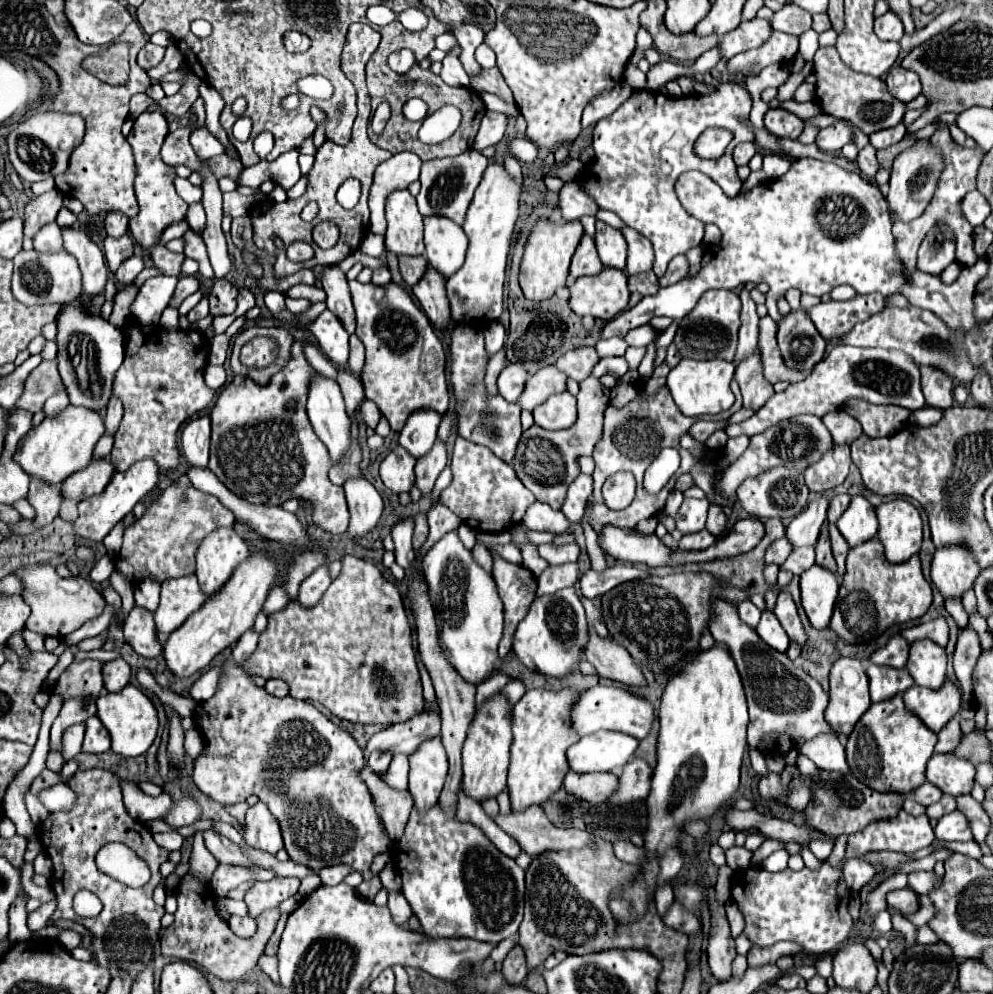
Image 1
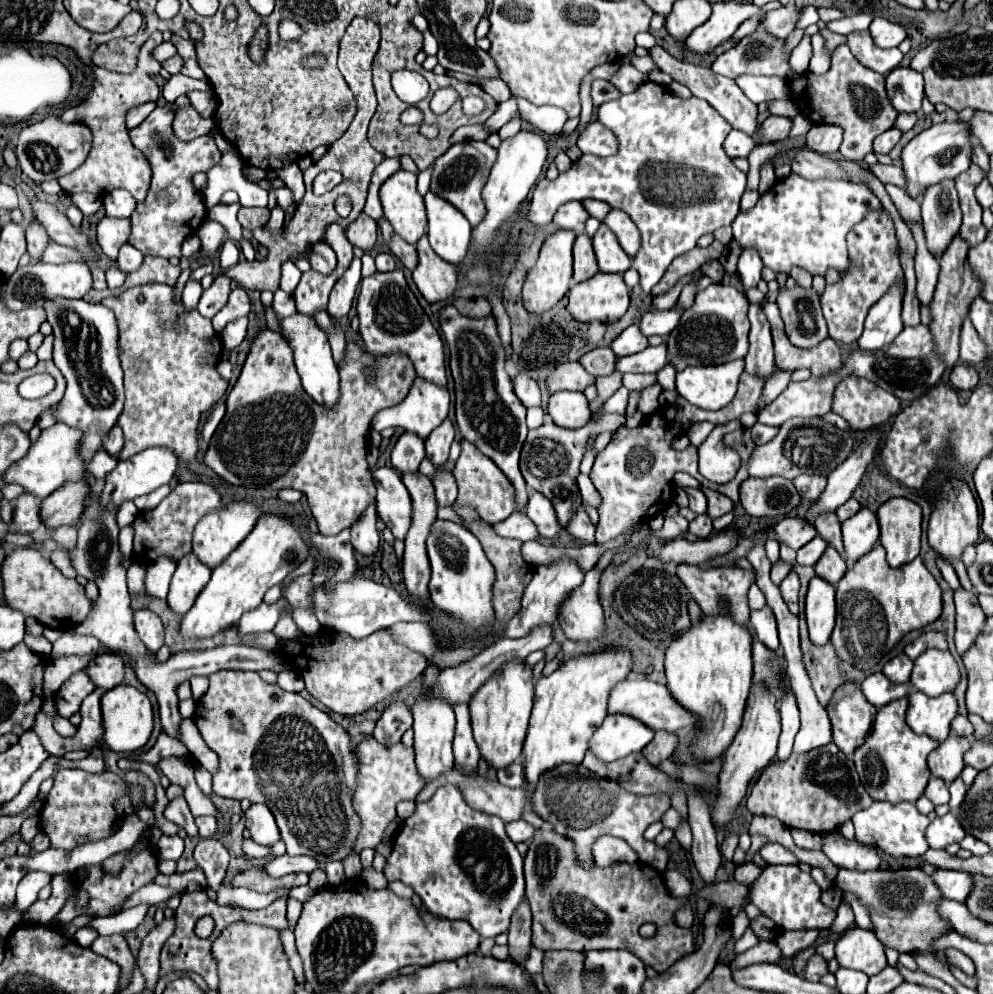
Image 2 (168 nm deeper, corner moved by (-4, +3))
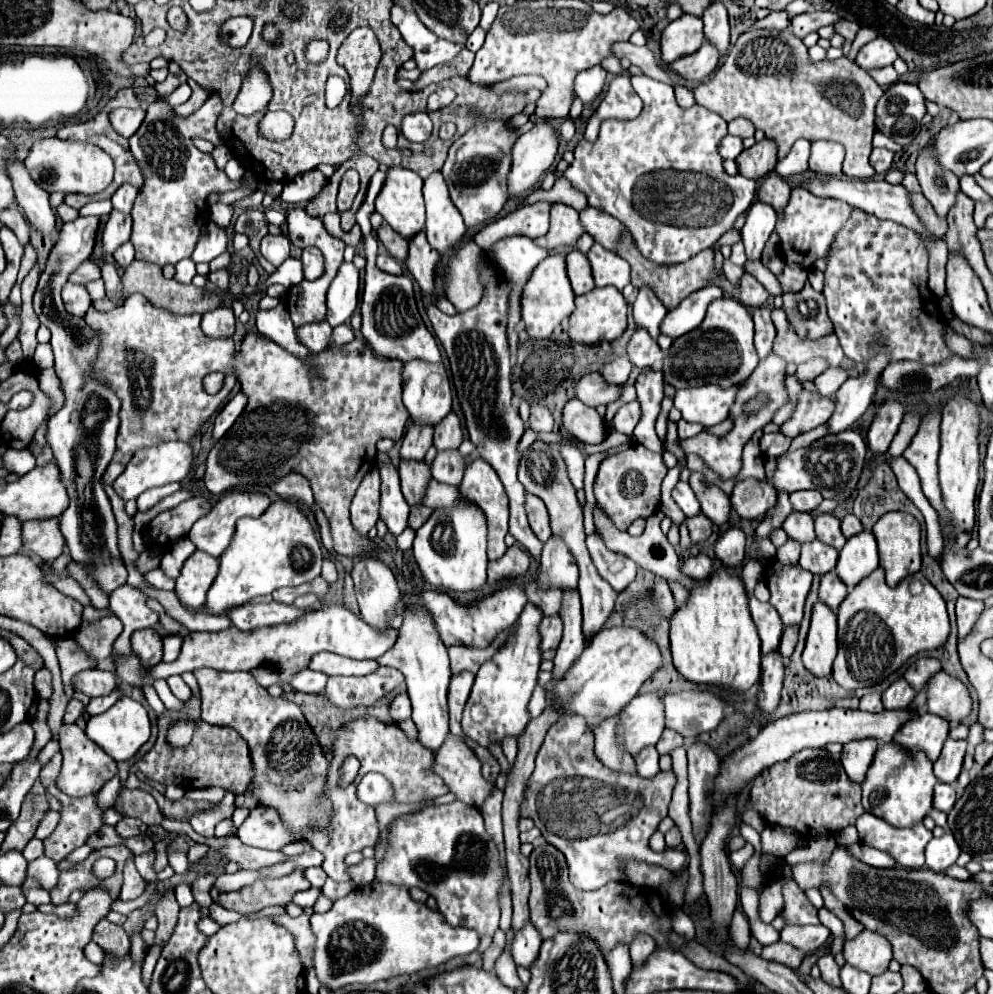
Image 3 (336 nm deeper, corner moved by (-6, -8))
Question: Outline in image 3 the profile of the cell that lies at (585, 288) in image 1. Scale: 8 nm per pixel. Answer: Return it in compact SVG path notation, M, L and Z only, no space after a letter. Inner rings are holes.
M596 287L586 295L576 297L576 309L570 315L568 335L576 343L600 343L600 341L614 341L626 331L626 315L628 303L616 287Z

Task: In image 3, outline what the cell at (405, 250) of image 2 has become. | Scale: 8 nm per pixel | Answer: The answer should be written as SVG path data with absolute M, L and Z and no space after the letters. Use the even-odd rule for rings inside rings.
M382 223L382 227L378 229L378 239L382 241L382 245L388 249L388 253L398 261L404 263L408 257L408 241L398 235L388 223Z

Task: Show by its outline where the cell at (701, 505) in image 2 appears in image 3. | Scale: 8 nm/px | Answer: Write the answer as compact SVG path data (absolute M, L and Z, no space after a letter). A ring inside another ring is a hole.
M678 483L676 485L676 489L672 491L672 497L674 497L674 501L680 505L680 509L684 511L684 515L686 517L696 517L696 515L700 515L702 511L700 511L700 503L698 503L698 499L696 499L696 495L694 495L694 491L690 489L690 485L688 483Z

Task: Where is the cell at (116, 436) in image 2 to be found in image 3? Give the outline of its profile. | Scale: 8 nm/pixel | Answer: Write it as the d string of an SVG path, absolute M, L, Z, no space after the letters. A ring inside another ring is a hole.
M112 461L110 465L108 465L108 469L106 469L106 473L104 473L104 477L102 477L102 481L104 483L112 483L122 471L124 471L124 463L120 463L120 461Z

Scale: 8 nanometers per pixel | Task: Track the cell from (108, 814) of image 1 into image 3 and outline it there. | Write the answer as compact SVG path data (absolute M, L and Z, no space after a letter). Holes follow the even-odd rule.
M56 753L52 757L52 761L42 769L40 773L40 781L42 785L46 787L46 791L50 795L54 795L60 803L62 803L62 809L60 809L60 823L58 827L50 833L50 837L44 839L44 855L50 857L52 861L62 861L66 859L76 847L84 845L88 841L88 837L92 833L98 833L98 829L104 825L102 821L102 815L104 815L104 809L98 805L98 795L92 793L92 795L86 795L86 797L70 797L70 795L64 795L64 791L60 791L56 787L56 779L60 775L60 767L62 767L62 755Z

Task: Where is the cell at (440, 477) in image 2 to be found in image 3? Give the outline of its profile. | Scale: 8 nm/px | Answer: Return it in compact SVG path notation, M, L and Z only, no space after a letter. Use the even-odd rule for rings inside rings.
M442 451L432 463L432 477L438 483L448 483L458 487L464 475L464 457L458 451Z

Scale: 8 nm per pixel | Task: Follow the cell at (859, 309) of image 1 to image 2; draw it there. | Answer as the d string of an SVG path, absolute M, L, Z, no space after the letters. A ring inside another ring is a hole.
M880 208L866 214L846 236L848 256L852 268L840 274L840 282L826 284L822 292L822 312L830 330L830 338L838 344L852 344L860 338L864 318L872 304L876 304L892 284L902 282L902 266L898 262L898 238L890 214Z

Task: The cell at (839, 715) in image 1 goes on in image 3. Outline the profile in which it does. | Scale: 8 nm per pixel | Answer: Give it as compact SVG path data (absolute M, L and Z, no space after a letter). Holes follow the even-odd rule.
M860 739L856 743L846 743L842 749L842 765L844 771L848 773L848 777L856 783L864 781L866 769L872 763L874 751L876 751L878 743L876 739Z

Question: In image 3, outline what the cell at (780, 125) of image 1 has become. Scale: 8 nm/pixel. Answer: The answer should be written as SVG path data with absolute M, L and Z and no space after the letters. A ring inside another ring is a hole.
M762 139L750 149L744 149L736 159L740 175L748 179L762 179L768 175L778 161L778 147L770 139Z

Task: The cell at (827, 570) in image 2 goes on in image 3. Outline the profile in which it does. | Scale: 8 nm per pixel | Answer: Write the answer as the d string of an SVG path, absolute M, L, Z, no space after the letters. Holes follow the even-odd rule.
M830 571L830 573L822 575L822 581L820 581L820 601L826 603L830 609L834 609L834 613L836 613L838 605L844 601L846 595L848 595L846 585L836 575L836 571Z

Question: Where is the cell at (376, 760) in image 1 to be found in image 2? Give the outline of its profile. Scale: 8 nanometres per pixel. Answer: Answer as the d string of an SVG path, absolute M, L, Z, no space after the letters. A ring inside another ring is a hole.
M392 700L376 722L374 738L380 744L396 744L408 728L412 728L410 708L402 700Z

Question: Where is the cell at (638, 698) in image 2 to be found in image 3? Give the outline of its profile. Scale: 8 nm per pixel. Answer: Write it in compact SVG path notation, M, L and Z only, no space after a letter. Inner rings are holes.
M682 691L676 695L664 695L664 715L666 715L666 729L672 729L682 737L694 739L700 733L718 727L718 723L724 717L724 701L708 691Z

